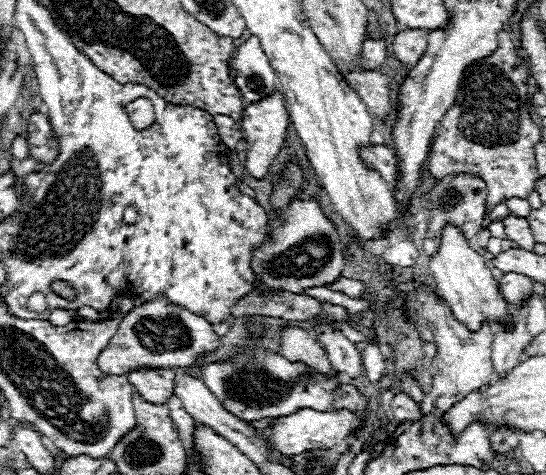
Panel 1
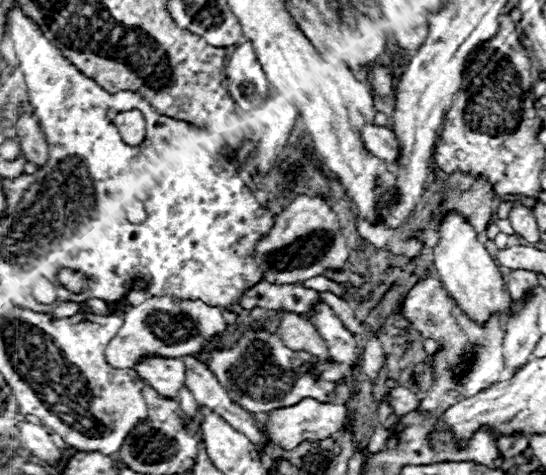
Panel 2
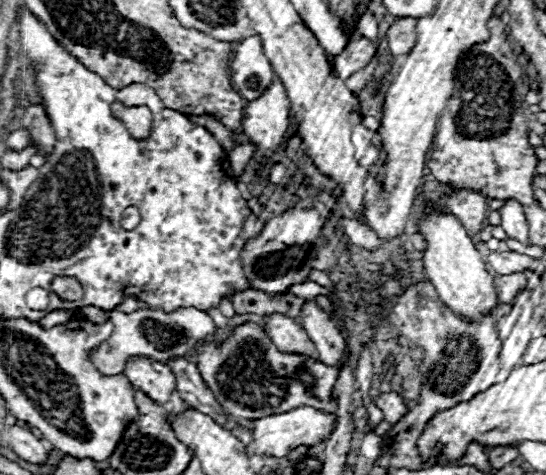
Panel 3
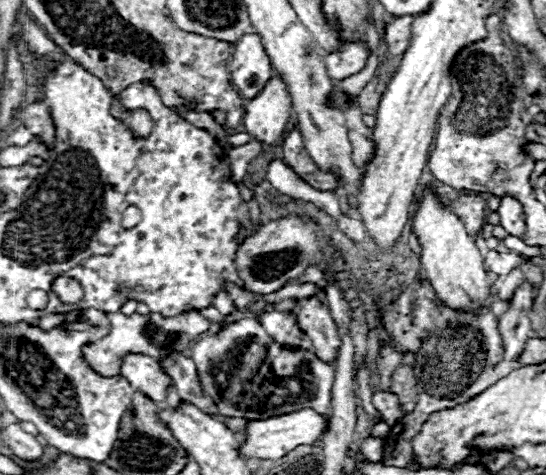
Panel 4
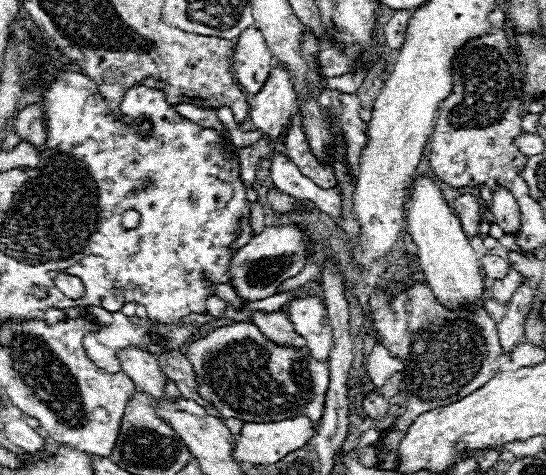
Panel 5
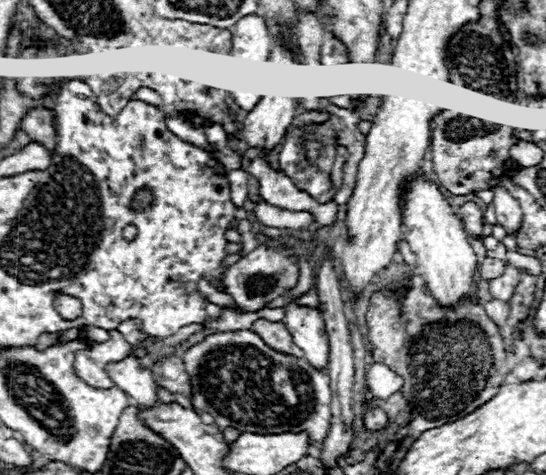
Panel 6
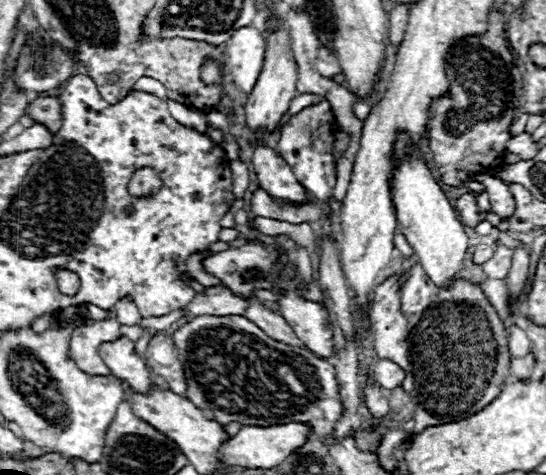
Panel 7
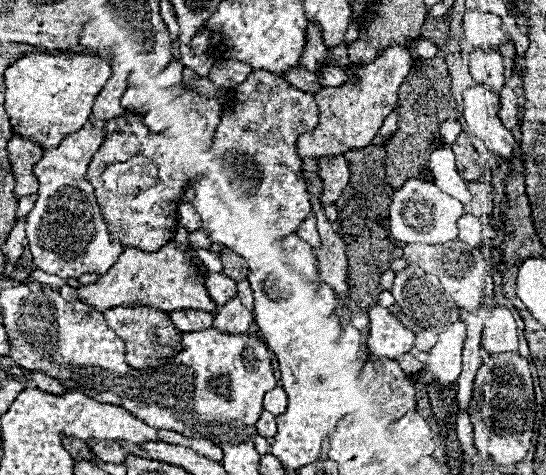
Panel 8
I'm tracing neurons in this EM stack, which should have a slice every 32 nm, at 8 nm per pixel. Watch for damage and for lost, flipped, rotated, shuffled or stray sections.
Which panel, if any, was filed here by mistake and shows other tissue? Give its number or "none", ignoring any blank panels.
8

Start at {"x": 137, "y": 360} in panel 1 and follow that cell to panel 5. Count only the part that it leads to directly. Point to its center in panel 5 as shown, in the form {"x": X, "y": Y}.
{"x": 142, "y": 333}

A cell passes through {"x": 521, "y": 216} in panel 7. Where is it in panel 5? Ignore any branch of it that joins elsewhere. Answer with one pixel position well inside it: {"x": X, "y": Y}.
{"x": 475, "y": 130}

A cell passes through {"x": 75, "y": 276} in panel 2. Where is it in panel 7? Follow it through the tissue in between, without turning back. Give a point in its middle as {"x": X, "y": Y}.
{"x": 68, "y": 282}

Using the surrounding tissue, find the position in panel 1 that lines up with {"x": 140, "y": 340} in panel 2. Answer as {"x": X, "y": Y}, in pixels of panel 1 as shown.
{"x": 128, "y": 349}

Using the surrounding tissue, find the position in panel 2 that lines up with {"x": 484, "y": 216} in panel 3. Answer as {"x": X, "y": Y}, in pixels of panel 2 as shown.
{"x": 491, "y": 210}

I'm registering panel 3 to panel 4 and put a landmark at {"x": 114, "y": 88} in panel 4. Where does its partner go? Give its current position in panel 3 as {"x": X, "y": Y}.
{"x": 114, "y": 88}

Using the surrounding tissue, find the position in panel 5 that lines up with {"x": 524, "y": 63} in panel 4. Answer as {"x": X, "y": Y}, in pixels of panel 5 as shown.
{"x": 530, "y": 59}

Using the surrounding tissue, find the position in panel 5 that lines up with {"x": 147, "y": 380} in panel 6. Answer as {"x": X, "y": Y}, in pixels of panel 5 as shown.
{"x": 150, "y": 368}

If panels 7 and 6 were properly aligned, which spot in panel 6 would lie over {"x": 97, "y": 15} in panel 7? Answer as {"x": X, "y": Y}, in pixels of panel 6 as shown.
{"x": 95, "y": 2}

